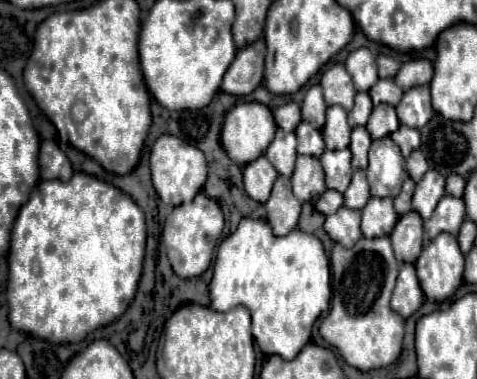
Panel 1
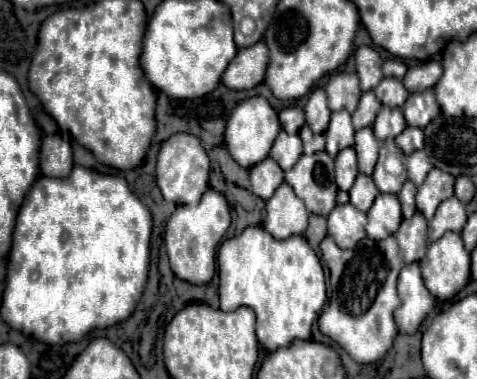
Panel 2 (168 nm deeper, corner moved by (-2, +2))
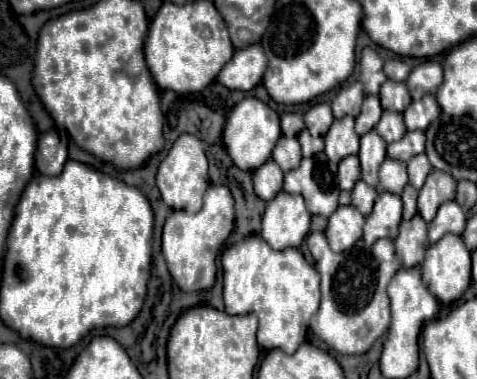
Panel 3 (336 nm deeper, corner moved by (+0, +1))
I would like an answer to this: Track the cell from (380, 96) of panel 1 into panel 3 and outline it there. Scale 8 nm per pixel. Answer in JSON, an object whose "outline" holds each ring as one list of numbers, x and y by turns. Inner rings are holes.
{"outline":[[390,79,384,81,384,85,380,87,380,101,382,101,382,107,388,111,404,111,410,105,406,83,390,81]]}

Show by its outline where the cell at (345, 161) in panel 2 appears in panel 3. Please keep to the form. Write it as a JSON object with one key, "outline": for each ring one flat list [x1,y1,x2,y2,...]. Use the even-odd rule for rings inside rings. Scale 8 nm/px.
{"outline":[[348,155,338,165,338,183,340,183,340,189,352,191,352,187,356,185,358,179,360,179,360,161,358,161,358,155]]}

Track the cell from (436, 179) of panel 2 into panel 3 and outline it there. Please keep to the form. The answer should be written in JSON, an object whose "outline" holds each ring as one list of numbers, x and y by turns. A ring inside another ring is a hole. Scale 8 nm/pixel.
{"outline":[[438,169,430,171,424,187,418,195,418,213,424,217,424,221,432,221,438,207,446,201,452,201,456,195,456,181,448,177,448,173,440,173]]}

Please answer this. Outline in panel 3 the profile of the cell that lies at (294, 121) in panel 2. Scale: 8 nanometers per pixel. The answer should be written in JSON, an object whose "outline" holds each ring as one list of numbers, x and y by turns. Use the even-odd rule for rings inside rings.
{"outline":[[284,113,280,117,280,123,282,123,282,133,286,137,296,137,304,129,304,119,298,113]]}

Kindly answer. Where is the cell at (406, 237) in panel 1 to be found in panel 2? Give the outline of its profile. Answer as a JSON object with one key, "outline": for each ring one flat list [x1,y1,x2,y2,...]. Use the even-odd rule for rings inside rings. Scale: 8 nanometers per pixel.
{"outline":[[416,212,410,220,402,220,398,232,394,234,406,264,418,262,426,254,426,246,428,246,426,244,426,226,428,226,428,222,422,216,422,212]]}

